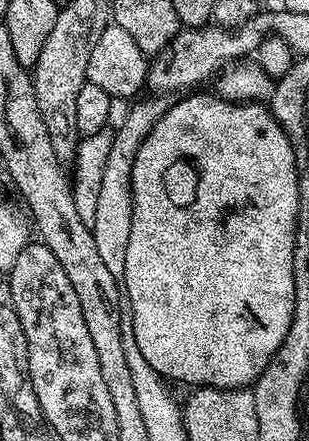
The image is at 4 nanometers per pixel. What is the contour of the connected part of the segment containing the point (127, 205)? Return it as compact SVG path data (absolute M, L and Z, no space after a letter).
M152 94L149 97L149 100L137 99L131 105L133 108L125 114L124 121L112 132L110 154L106 157L102 186L98 193L98 207L95 208L94 222L90 226L94 234L94 242L98 246L98 255L102 257L102 262L108 267L110 274L114 274L117 278L123 277L126 266L126 246L130 242L134 158L138 154L138 146L146 142L146 134L154 130L162 114L166 114L170 103L169 97L164 94Z

